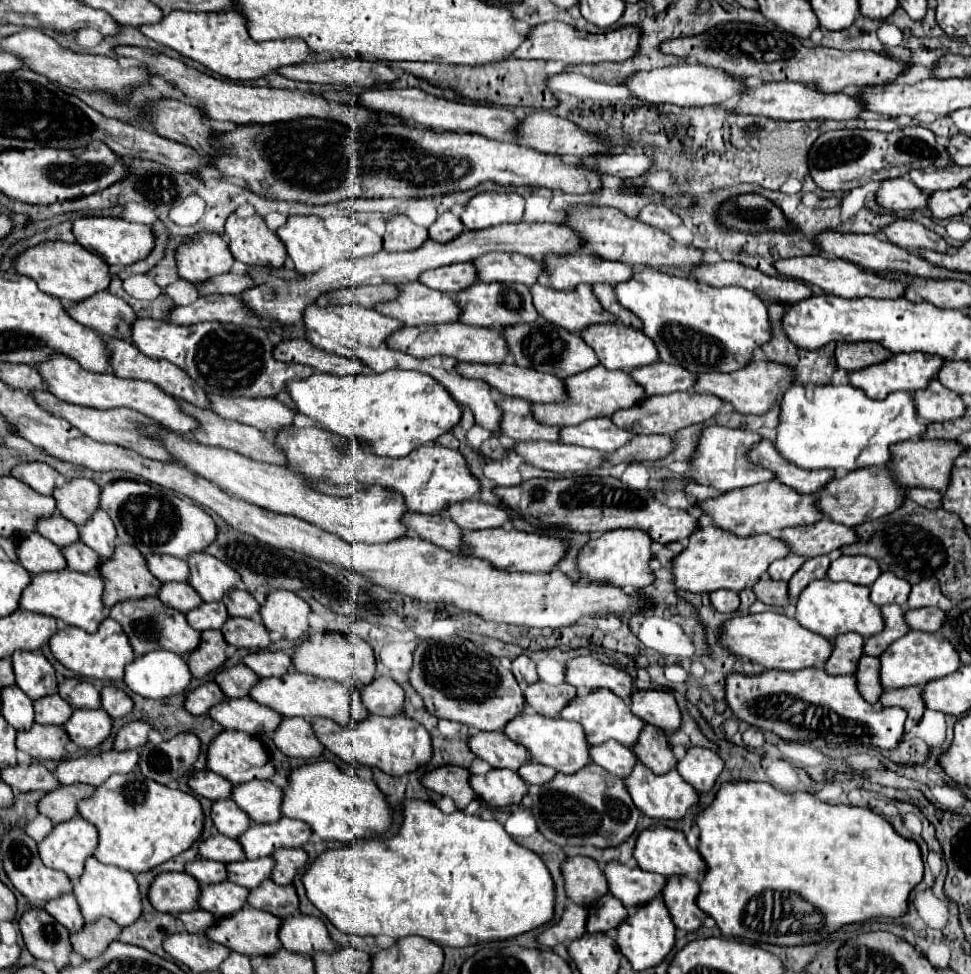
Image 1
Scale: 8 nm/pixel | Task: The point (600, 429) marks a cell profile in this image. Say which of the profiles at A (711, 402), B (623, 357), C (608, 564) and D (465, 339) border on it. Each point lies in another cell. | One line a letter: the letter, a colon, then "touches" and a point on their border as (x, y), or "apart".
A: touches (619, 427)
B: apart
C: apart
D: apart

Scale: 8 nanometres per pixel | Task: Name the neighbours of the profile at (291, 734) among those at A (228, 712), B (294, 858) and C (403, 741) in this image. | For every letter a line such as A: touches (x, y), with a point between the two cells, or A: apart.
A: touches (277, 726)
B: apart
C: touches (316, 736)

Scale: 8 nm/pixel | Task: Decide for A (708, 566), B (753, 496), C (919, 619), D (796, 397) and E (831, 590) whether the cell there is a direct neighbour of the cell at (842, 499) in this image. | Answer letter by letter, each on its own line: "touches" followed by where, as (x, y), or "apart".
A: apart
B: touches (817, 507)
C: apart
D: touches (865, 467)
E: apart

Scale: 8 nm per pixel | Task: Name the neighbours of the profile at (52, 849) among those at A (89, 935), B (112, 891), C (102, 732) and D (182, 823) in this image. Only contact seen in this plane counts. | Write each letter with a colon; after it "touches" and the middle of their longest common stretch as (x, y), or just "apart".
A: apart
B: touches (84, 868)
C: apart
D: touches (96, 829)

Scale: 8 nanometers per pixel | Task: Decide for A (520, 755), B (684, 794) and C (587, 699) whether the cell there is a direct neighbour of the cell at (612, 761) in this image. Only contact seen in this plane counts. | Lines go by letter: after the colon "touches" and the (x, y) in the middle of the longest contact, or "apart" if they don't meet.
A: apart
B: touches (631, 771)
C: touches (613, 740)

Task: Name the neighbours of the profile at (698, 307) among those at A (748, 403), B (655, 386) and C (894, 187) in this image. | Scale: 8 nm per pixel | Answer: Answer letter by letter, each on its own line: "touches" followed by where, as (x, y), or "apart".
A: touches (723, 372)
B: touches (678, 365)
C: apart

